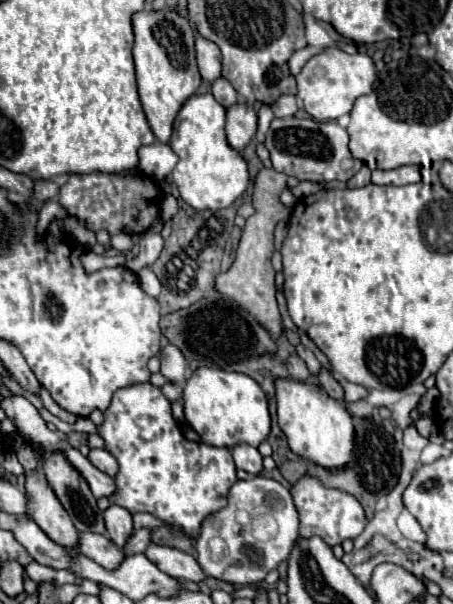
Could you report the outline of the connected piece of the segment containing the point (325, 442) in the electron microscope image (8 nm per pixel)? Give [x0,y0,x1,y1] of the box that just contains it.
[275,379,353,471]

